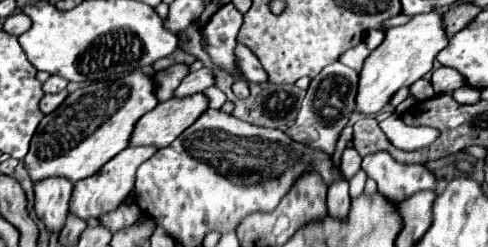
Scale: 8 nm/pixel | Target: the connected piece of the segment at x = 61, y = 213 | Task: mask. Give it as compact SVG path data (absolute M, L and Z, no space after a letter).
M44 179L34 185L34 211L36 217L50 231L60 231L68 217L68 201L72 195L72 185L68 179Z

